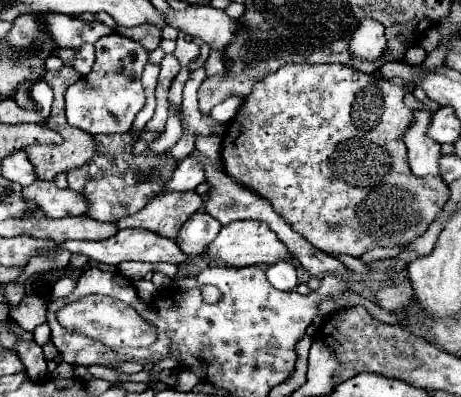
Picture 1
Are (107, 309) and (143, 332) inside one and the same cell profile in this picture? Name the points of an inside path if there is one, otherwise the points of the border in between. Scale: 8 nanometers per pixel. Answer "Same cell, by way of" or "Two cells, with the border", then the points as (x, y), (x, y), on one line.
Same cell, by way of (126, 323)

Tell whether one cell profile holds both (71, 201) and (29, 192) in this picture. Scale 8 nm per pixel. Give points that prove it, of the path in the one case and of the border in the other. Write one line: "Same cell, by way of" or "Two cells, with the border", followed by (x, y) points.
Same cell, by way of (55, 206), (41, 194)

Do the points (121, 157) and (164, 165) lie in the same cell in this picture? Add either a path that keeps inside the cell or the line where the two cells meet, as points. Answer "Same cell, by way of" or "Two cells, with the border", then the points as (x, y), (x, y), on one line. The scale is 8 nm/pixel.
Same cell, by way of (143, 163)

